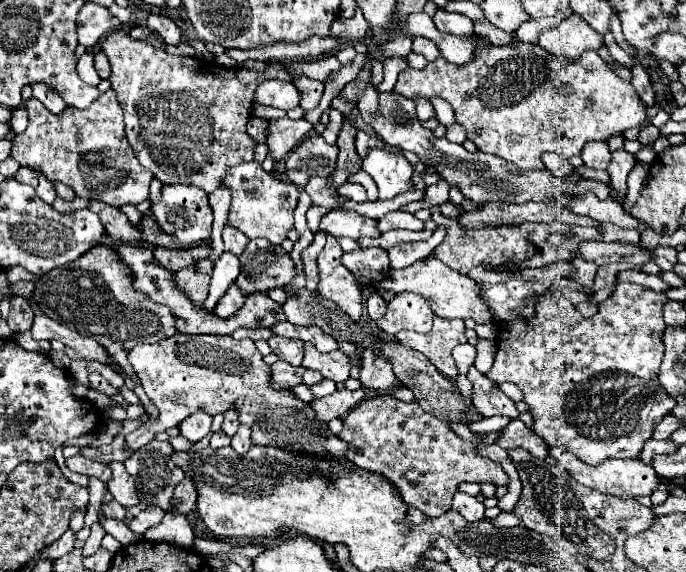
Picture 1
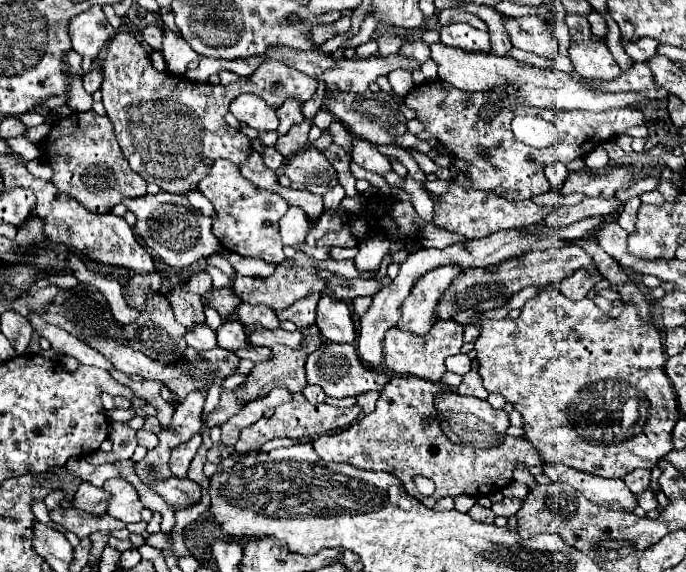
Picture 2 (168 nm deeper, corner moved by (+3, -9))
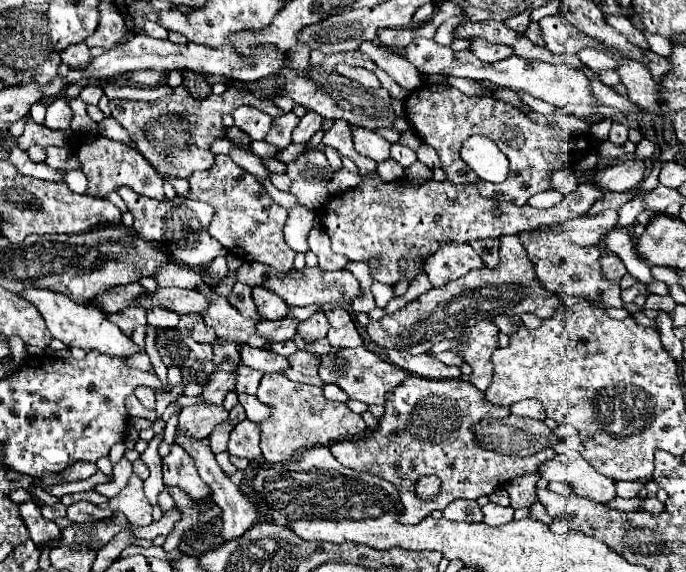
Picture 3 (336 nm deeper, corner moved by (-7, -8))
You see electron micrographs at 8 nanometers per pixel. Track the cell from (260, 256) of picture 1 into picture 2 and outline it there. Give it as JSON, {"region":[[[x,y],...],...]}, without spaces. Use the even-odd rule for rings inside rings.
{"region":[[[224,287],[224,289],[212,289],[210,295],[202,297],[202,305],[216,309],[224,317],[224,315],[230,315],[236,311],[236,307],[240,305],[240,299],[236,299],[236,295],[232,295],[230,287]]]}

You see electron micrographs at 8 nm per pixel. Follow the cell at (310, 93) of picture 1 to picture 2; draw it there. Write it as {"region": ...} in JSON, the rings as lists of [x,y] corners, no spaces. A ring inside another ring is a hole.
{"region":[[[284,101],[284,105],[280,105],[278,107],[278,111],[276,111],[276,115],[278,115],[278,119],[280,119],[280,125],[278,125],[278,135],[282,137],[282,135],[286,135],[286,131],[292,127],[292,125],[296,125],[296,123],[300,123],[304,117],[302,117],[302,113],[300,113],[300,107],[302,107],[302,103],[298,103],[298,101]]]}

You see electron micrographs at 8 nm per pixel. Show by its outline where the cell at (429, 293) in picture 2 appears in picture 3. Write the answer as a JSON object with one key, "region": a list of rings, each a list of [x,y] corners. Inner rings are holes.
{"region":[[[446,242],[442,244],[424,264],[428,280],[432,286],[444,286],[460,276],[466,276],[470,270],[482,268],[480,256],[472,250],[470,244]]]}

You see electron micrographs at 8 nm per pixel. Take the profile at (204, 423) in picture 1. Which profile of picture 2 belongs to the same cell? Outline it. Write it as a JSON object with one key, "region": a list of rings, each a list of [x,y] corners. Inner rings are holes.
{"region":[[[194,435],[190,441],[186,441],[186,443],[182,443],[182,445],[178,445],[178,447],[172,449],[172,453],[170,453],[170,471],[172,471],[174,477],[186,479],[188,465],[192,461],[196,449],[200,447],[200,443],[202,443],[202,437]]]}

